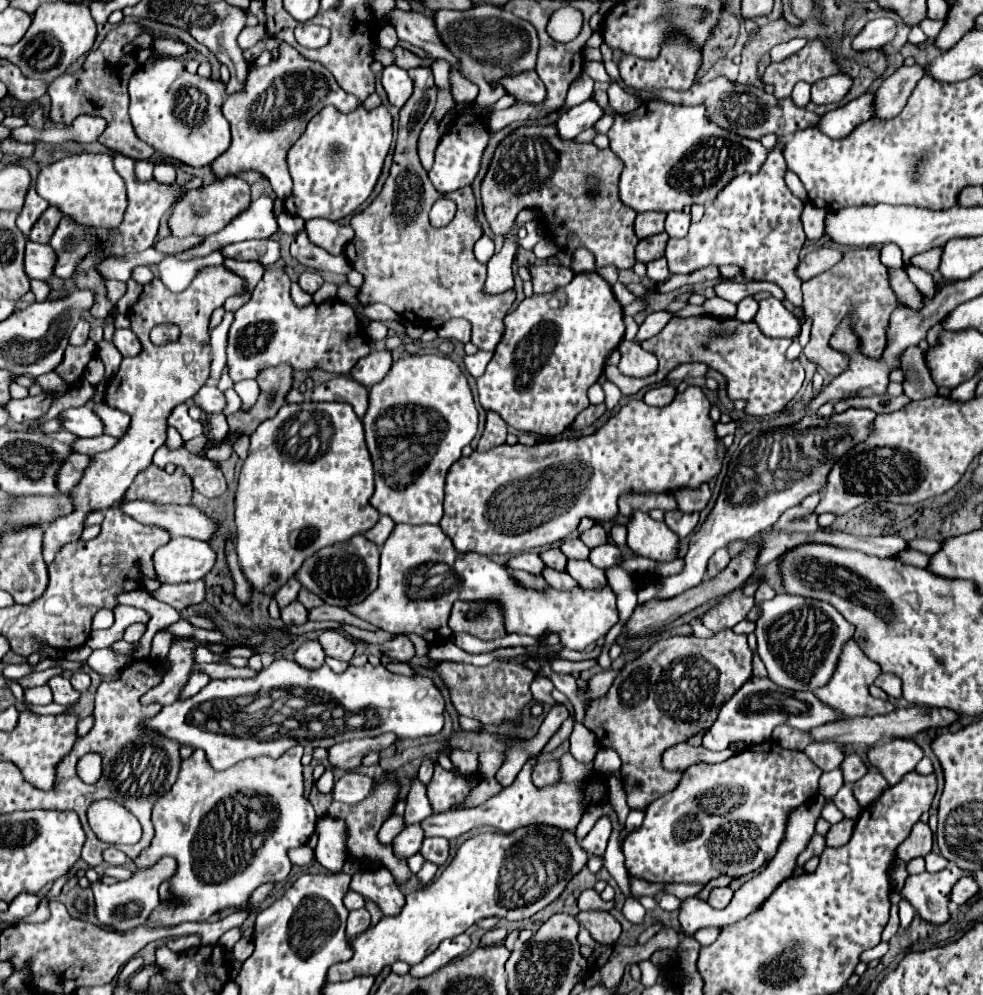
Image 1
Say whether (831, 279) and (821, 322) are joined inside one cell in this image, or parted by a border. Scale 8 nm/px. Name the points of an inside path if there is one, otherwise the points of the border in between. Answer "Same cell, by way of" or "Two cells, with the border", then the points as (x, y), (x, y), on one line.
Same cell, by way of (825, 301)

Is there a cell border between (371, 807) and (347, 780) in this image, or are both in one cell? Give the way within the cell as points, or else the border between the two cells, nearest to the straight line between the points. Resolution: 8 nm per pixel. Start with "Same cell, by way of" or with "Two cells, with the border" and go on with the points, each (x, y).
Two cells, with the border (334, 801), (349, 805), (359, 804), (373, 792), (376, 782)

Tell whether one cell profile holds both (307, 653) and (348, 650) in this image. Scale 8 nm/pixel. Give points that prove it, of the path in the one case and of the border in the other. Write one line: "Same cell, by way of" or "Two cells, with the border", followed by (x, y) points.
Two cells, with the border (318, 639), (318, 642), (320, 642), (320, 644), (322, 645), (322, 648), (324, 649), (324, 652), (326, 653), (327, 657)

